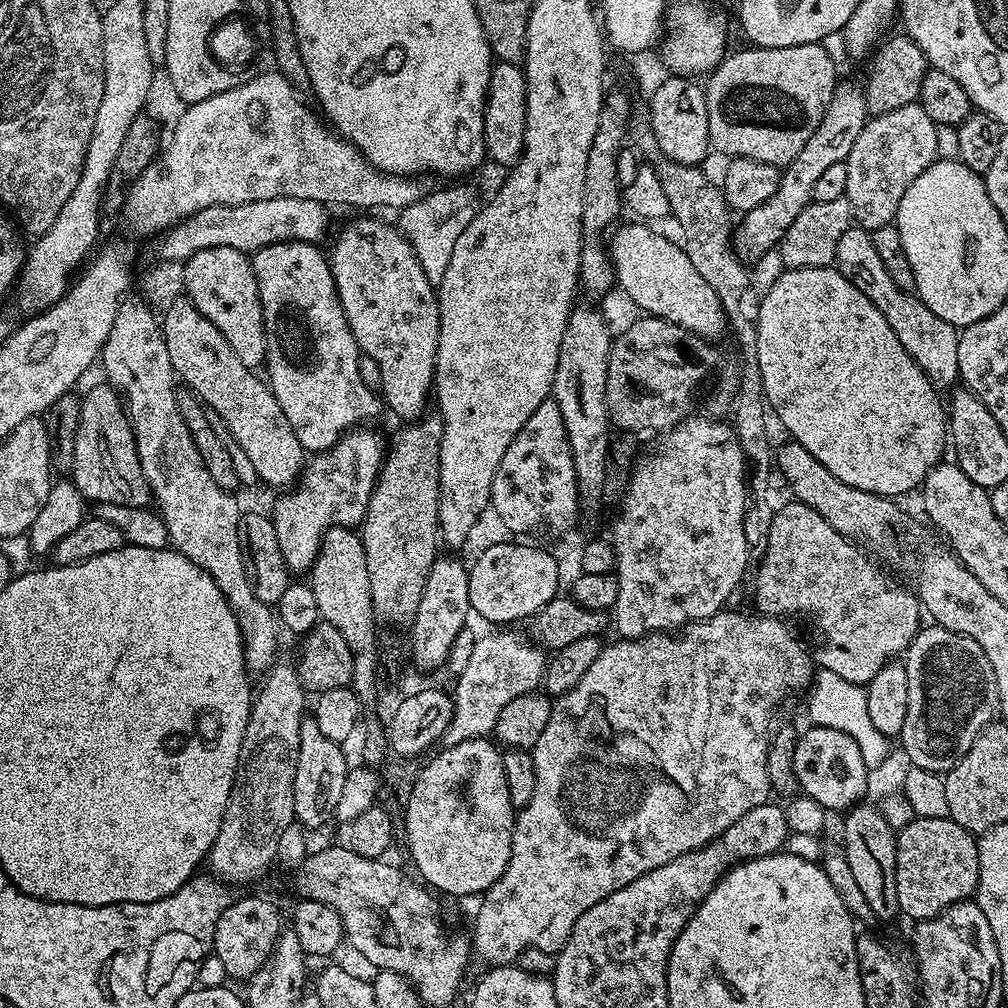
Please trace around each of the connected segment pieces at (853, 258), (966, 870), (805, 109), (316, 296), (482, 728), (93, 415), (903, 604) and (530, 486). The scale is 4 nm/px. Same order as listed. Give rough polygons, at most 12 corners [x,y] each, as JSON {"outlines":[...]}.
{"outlines":[[[872,233],[838,238],[834,267],[890,322],[938,390],[960,380],[960,332],[894,286]],[[947,816],[896,832],[898,906],[919,922],[978,886],[977,837]],[[823,43],[725,55],[711,147],[783,166],[836,92]],[[250,256],[266,383],[308,454],[372,422],[381,397],[329,257]],[[492,630],[472,648],[443,747],[488,738],[541,687],[546,652]],[[83,393],[70,480],[93,505],[148,508],[120,393]],[[779,505],[752,592],[866,686],[922,605],[818,510]],[[544,400],[494,474],[512,532],[568,532],[582,509],[562,410]]]}

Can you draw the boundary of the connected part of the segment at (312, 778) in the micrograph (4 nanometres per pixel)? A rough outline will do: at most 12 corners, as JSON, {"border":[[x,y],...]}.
{"border":[[305,715],[294,774],[296,820],[336,815],[350,761]]}

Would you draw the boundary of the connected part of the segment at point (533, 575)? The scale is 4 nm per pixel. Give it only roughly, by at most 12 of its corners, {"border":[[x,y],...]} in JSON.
{"border":[[492,544],[470,602],[492,626],[531,618],[558,595],[556,560]]}

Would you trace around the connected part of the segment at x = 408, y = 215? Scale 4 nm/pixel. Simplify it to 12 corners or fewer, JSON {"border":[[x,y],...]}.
{"border":[[474,189],[429,191],[399,211],[433,287],[479,209]]}

